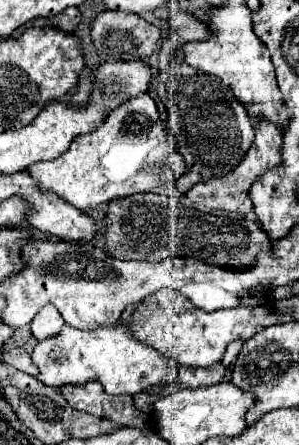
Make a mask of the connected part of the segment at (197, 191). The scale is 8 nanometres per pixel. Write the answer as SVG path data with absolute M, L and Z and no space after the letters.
M257 125L255 127L253 149L249 149L249 155L245 155L245 161L241 161L241 165L233 173L229 173L225 177L211 177L211 179L199 181L187 193L187 197L191 201L197 201L197 203L205 205L207 209L229 211L229 213L237 213L237 215L251 213L253 211L253 203L249 199L249 189L251 189L253 181L257 181L263 173L273 171L273 169L279 167L279 163L281 163L281 147L283 147L281 129L273 129L273 125Z

